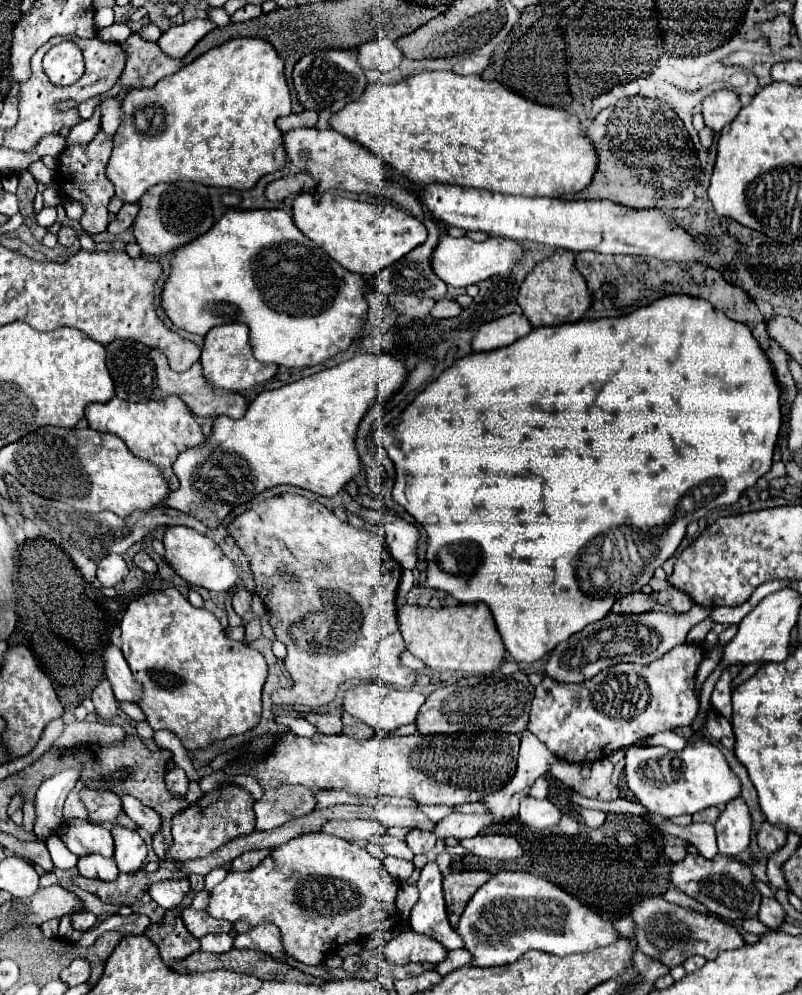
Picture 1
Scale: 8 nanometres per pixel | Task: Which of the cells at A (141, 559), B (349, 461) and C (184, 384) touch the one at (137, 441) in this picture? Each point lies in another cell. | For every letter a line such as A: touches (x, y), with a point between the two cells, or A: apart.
A: apart
B: touches (174, 460)
C: touches (158, 400)

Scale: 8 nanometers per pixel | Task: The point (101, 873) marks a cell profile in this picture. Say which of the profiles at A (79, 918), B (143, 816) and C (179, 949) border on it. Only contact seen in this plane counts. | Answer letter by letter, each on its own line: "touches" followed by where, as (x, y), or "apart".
A: apart
B: apart
C: apart

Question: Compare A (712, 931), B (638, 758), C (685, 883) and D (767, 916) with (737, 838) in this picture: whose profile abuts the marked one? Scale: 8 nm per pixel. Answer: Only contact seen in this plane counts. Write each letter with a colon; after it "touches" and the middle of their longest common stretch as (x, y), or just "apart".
A: apart
B: touches (731, 800)
C: touches (727, 855)
D: apart

